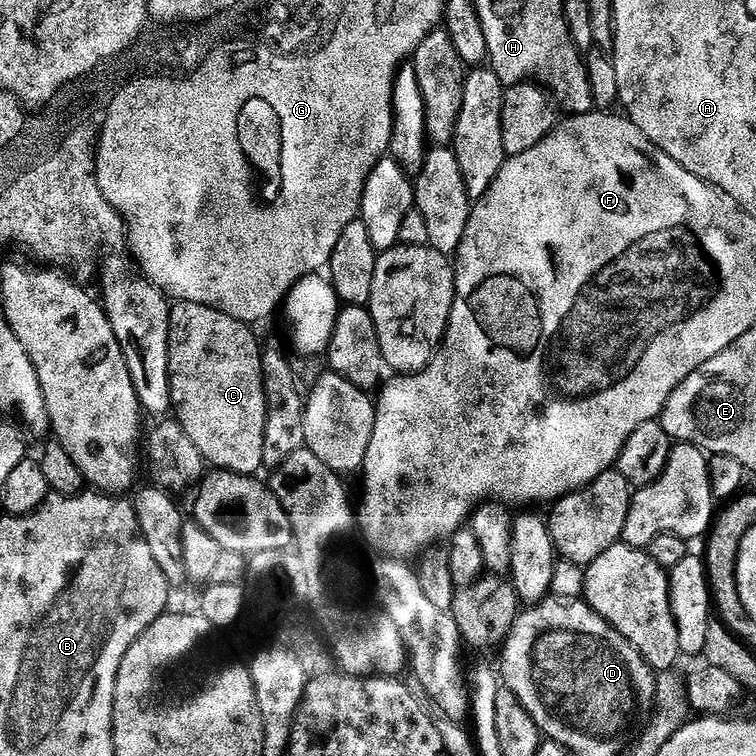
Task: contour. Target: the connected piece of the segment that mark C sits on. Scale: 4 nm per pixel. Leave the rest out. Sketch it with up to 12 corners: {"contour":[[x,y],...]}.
{"contour":[[182,300],[168,313],[180,428],[216,470],[264,461],[261,345]]}

